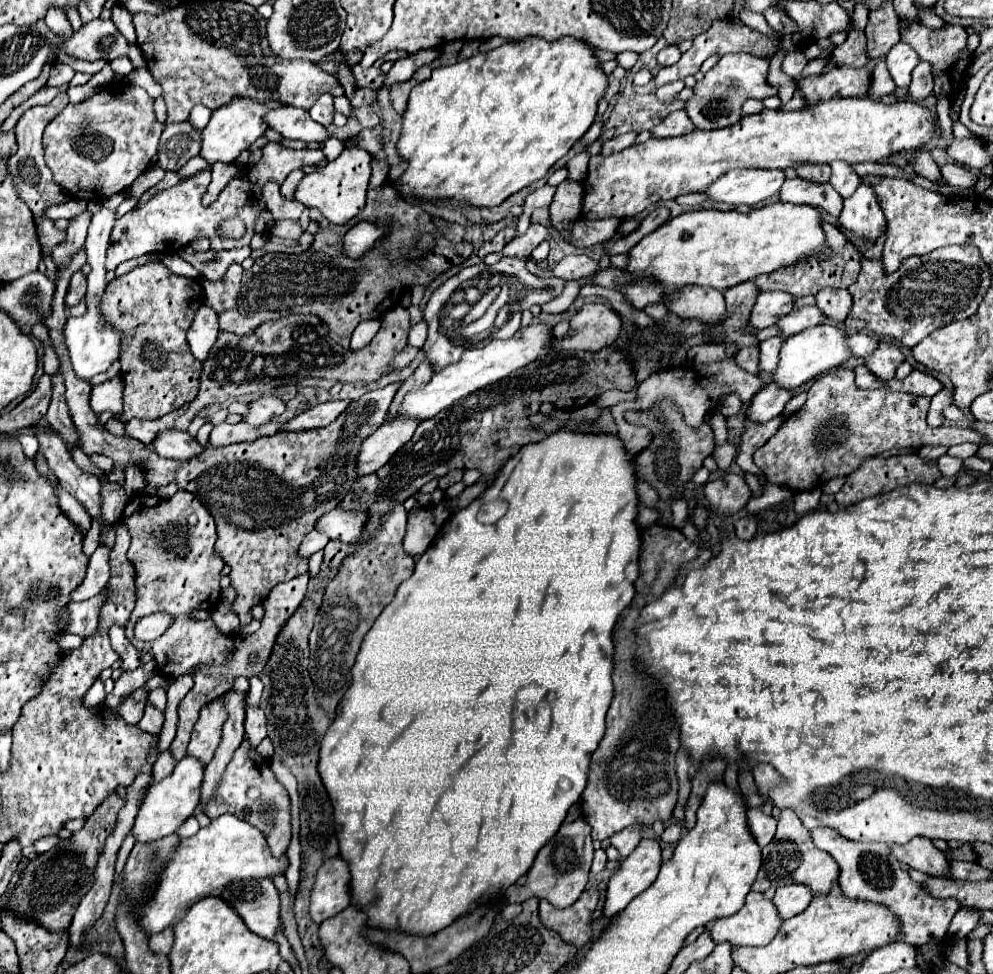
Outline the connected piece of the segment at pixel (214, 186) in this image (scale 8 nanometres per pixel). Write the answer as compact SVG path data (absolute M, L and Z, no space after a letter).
M226 162L210 164L210 170L212 170L212 182L210 182L210 190L204 196L204 204L216 200L216 196L226 186L226 182L230 182L230 178L238 176L240 172L244 172L244 168L240 168L236 164L226 164Z

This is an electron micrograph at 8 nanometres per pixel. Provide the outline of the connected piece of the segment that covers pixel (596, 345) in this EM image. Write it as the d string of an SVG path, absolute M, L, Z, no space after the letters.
M584 304L570 320L568 338L554 340L554 348L598 352L618 338L620 328L620 316L606 304Z

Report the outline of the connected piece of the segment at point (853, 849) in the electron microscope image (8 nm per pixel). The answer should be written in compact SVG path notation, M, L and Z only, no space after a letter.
M812 828L810 830L814 844L834 856L840 866L838 884L844 894L850 898L862 898L886 904L894 914L898 914L902 922L902 940L912 946L922 946L930 938L944 938L948 932L950 918L960 908L960 902L954 898L940 900L934 896L926 896L920 884L912 882L902 864L890 854L890 846L882 842L858 842L840 836L834 828Z

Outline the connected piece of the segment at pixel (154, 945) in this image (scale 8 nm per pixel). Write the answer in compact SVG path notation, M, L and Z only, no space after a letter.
M166 928L150 936L150 950L158 954L168 954L172 950L172 944L174 944L174 928Z

